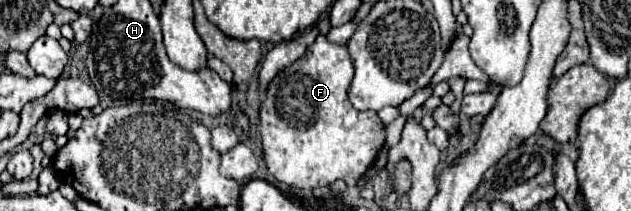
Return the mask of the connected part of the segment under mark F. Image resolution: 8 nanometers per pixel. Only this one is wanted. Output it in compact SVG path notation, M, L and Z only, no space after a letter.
M318 35L308 51L290 67L280 71L268 85L266 97L260 105L260 139L264 149L264 161L268 171L282 183L300 189L326 187L338 179L346 181L348 187L356 187L358 179L372 165L378 151L384 147L386 125L380 121L376 111L356 111L350 105L348 89L354 79L354 65L346 45L328 41L326 35Z

